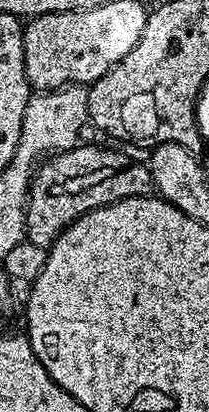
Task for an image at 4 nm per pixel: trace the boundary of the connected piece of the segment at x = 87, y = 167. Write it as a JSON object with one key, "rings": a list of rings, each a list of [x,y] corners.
{"rings":[[[79,144],[71,150],[57,151],[39,165],[30,182],[25,241],[49,248],[57,240],[58,233],[71,226],[82,214],[101,206],[111,206],[125,198],[149,195],[154,189],[149,165],[145,161],[137,162],[118,150]]]}

